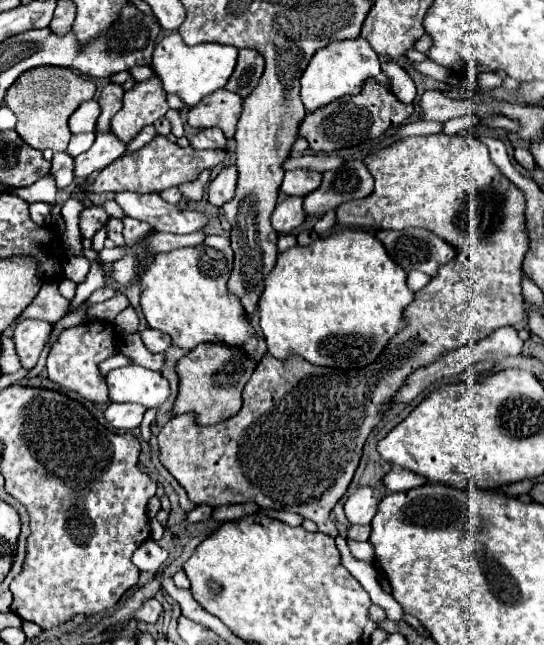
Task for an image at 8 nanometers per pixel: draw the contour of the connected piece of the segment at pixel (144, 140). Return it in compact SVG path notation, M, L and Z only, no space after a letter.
M153 125L144 127L127 146L127 154L131 154L148 144L157 134Z

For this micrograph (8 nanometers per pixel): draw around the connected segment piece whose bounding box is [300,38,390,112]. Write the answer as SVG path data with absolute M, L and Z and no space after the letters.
M356 38L356 40L332 42L332 44L328 44L328 48L322 48L320 52L316 52L312 56L308 68L304 70L304 74L300 78L300 98L304 102L306 112L312 112L336 98L360 92L360 88L364 86L364 80L372 78L372 76L376 80L380 80L384 86L390 86L390 80L380 70L378 54L372 50L368 40Z

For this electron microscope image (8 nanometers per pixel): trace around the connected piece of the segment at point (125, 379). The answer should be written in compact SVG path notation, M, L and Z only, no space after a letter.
M142 366L116 368L106 378L112 402L136 402L144 408L158 408L170 394L168 380L154 370Z

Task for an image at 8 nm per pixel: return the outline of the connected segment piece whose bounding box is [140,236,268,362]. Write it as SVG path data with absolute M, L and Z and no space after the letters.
M208 236L208 240L196 248L156 254L140 276L144 284L140 302L148 326L170 334L172 344L184 350L192 350L198 344L224 344L242 348L252 360L260 362L268 348L248 320L242 302L228 292L226 284L232 266L230 240L224 236Z

